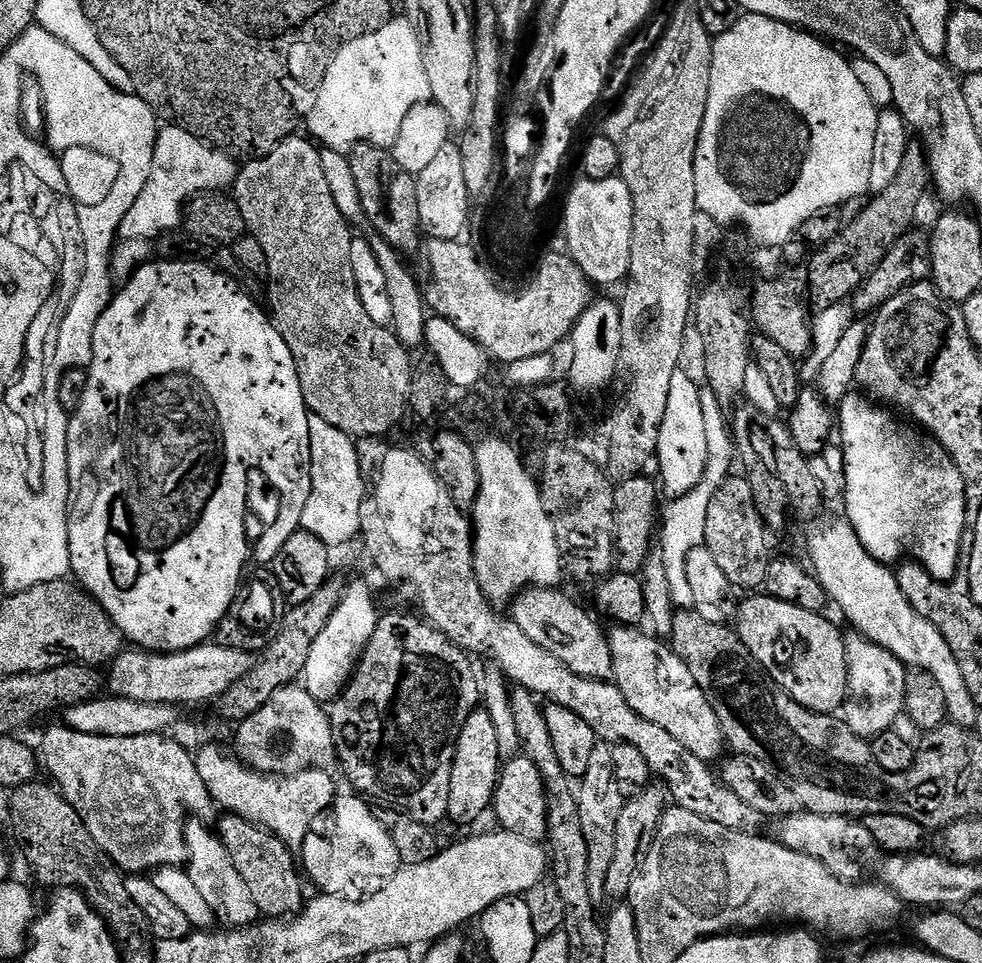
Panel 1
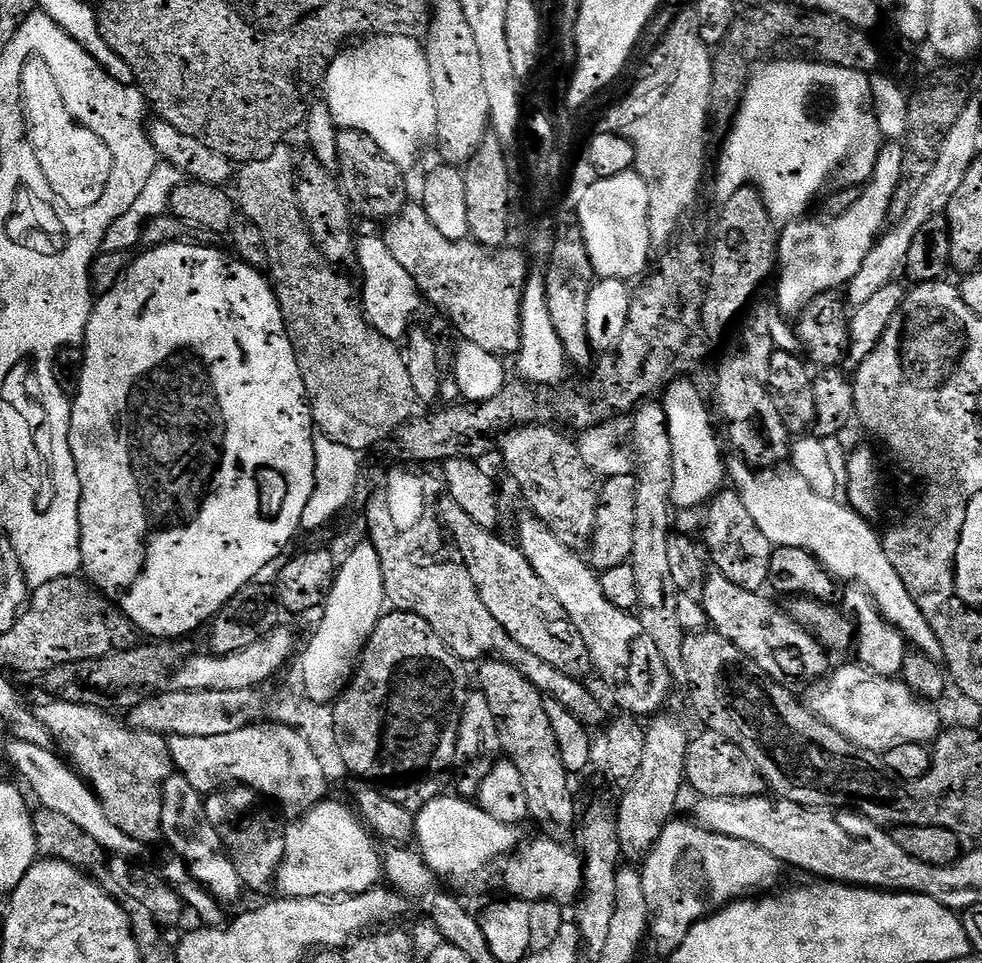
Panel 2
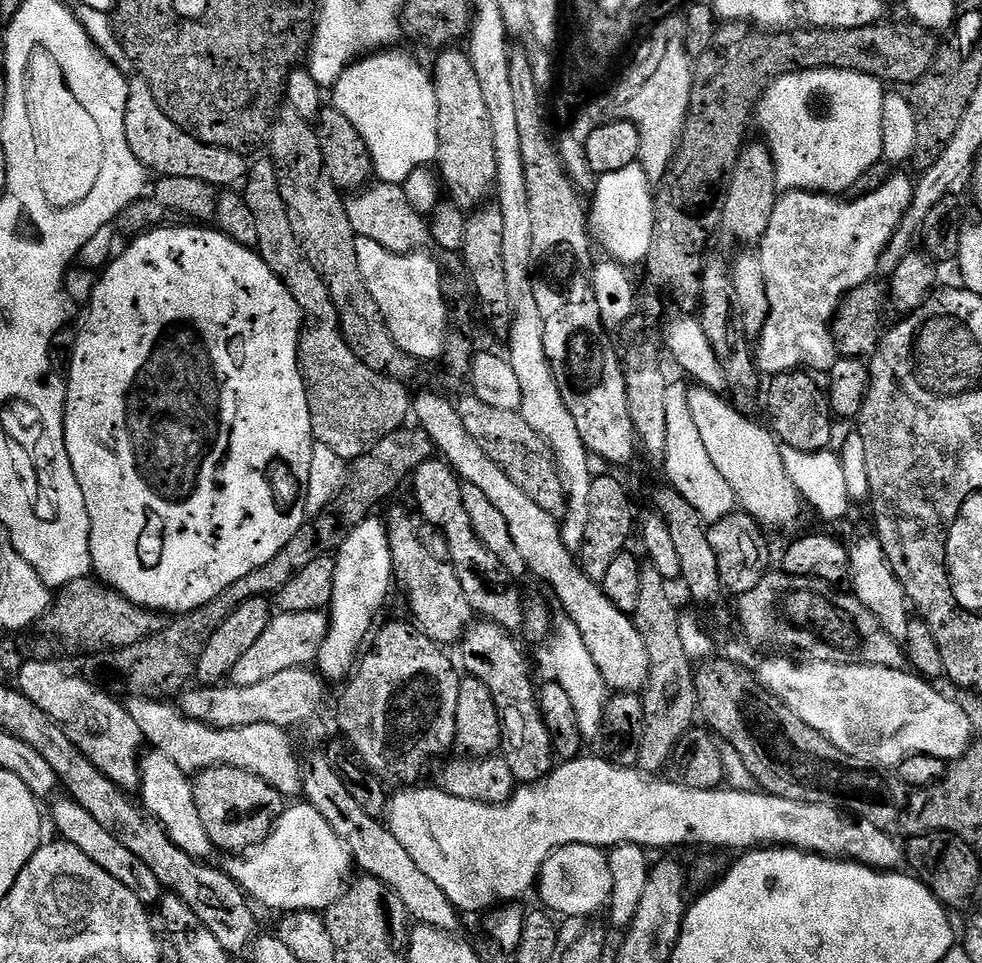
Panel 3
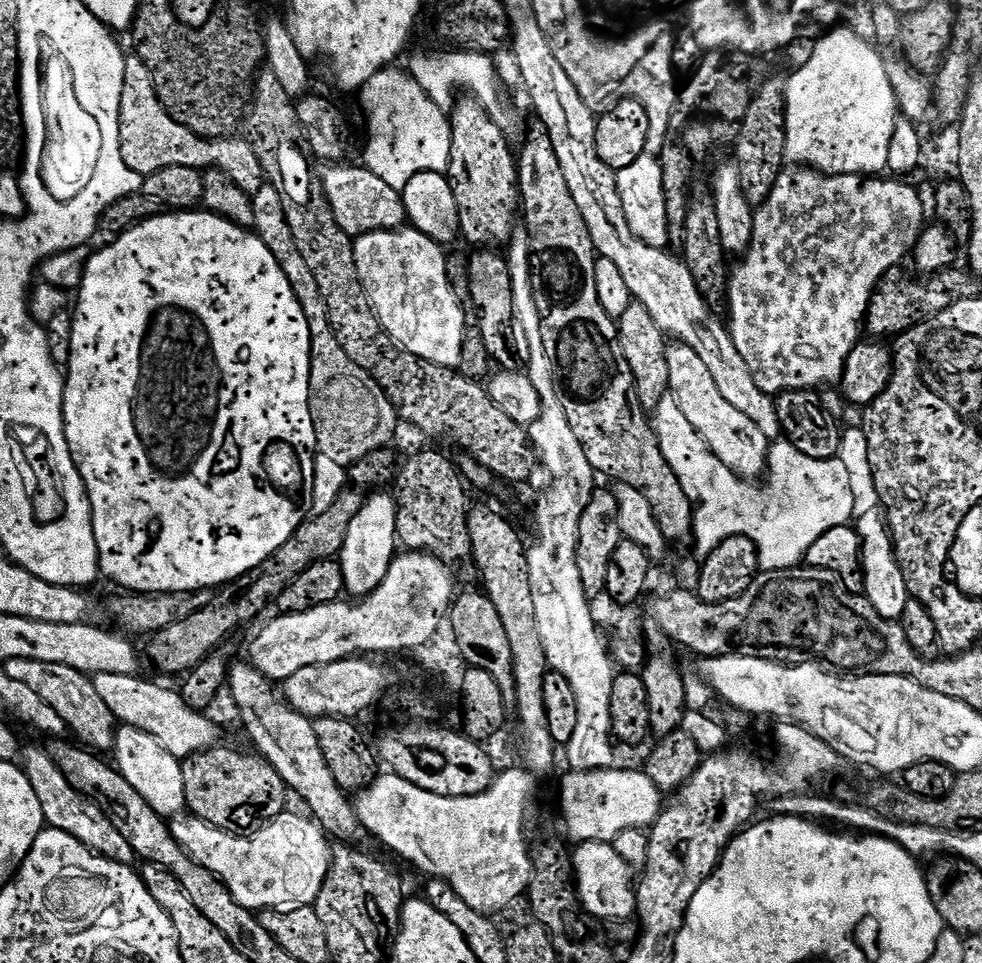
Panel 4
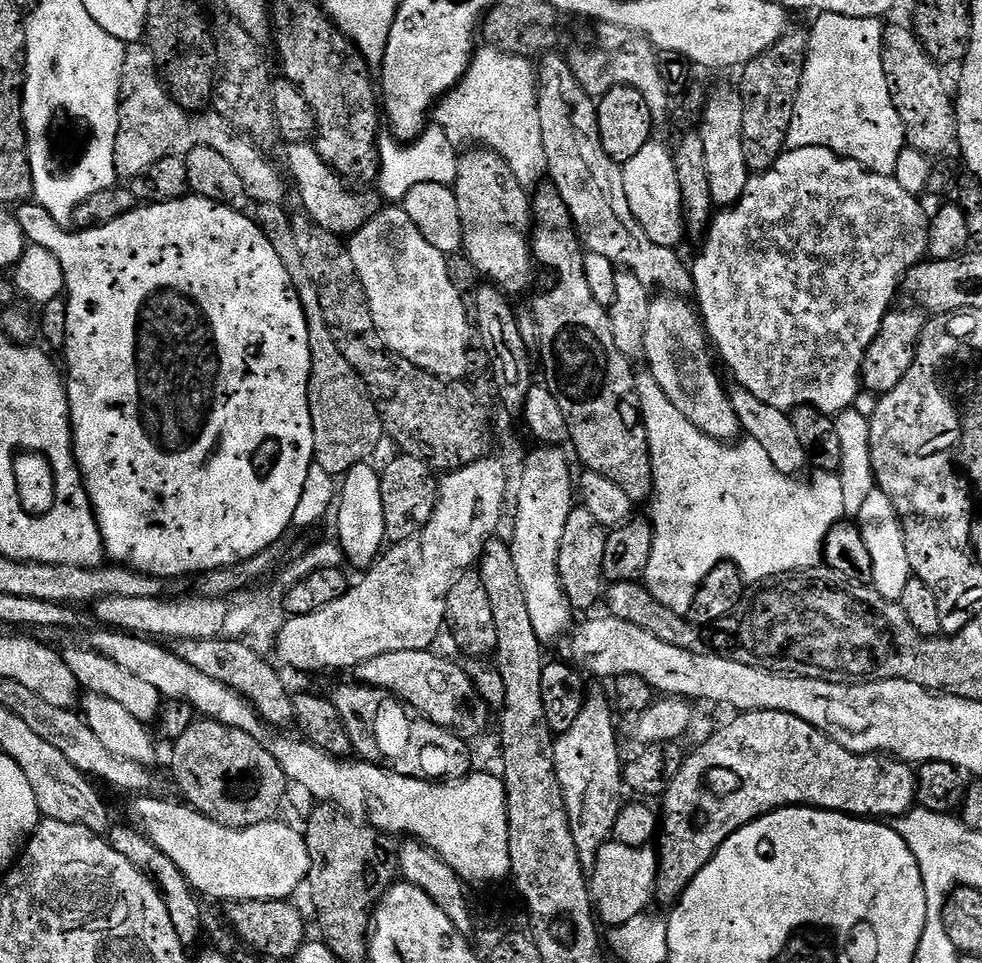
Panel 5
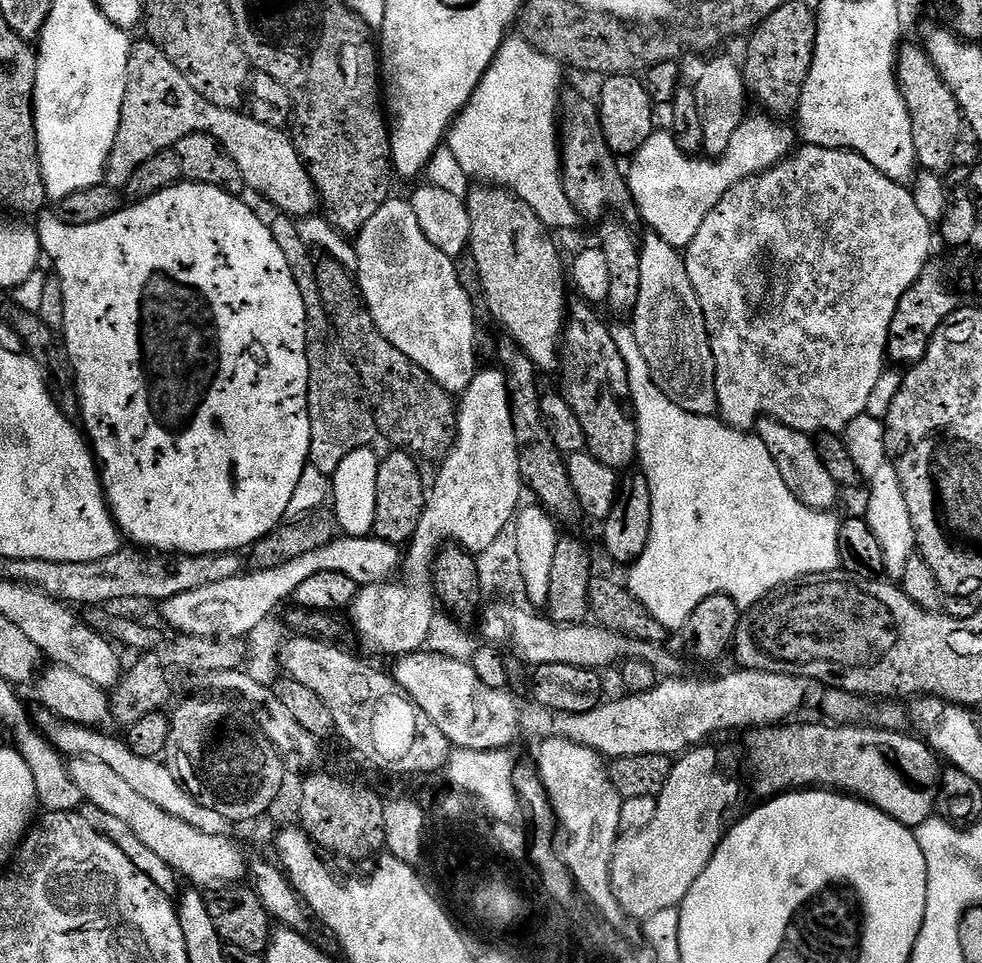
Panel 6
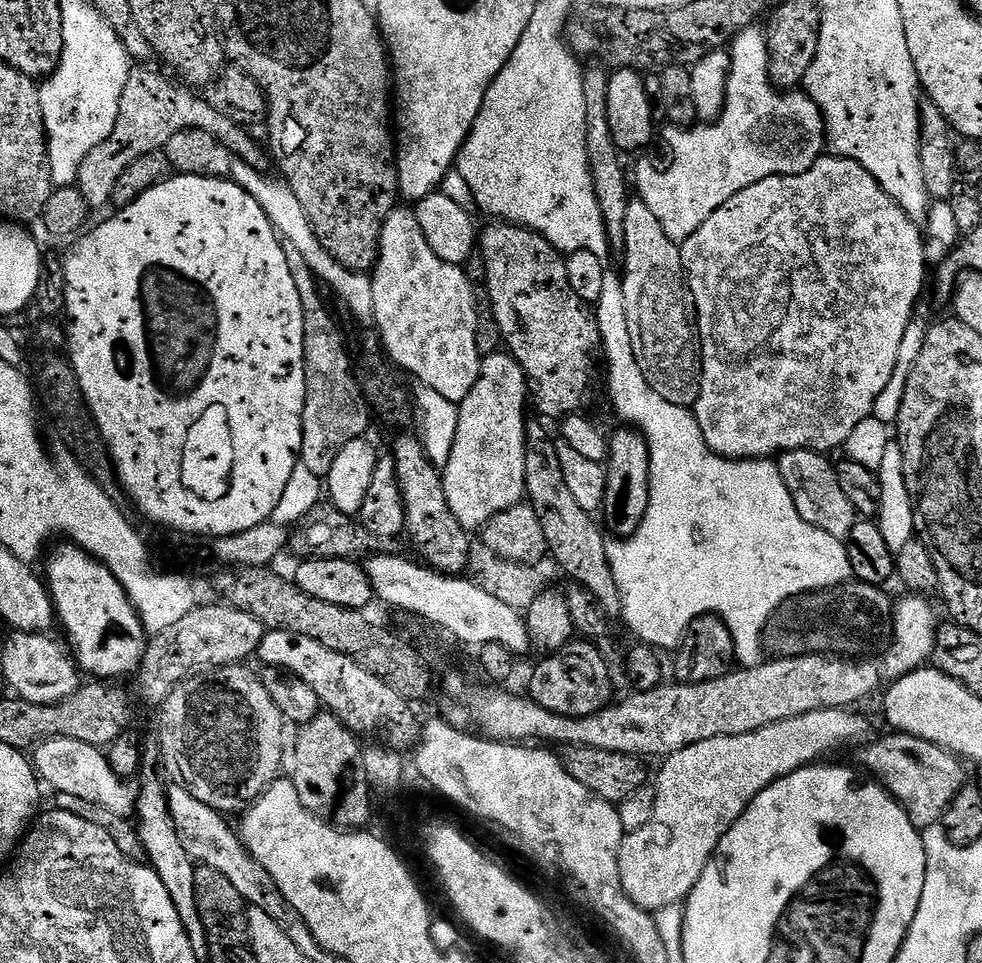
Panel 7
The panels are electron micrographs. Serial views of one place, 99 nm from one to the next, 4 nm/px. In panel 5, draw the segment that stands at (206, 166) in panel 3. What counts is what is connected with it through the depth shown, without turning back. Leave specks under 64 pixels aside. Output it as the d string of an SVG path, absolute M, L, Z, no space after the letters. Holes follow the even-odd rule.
M147 43L127 45L120 71L120 109L114 142L117 177L137 176L142 174L146 166L158 162L158 158L185 157L198 146L210 146L210 150L218 150L218 154L223 154L234 165L234 170L246 185L249 201L256 204L280 204L283 201L284 176L256 149L259 147L247 135L225 124L215 110L193 114L183 108L177 100L172 99L172 93L161 80L156 59Z

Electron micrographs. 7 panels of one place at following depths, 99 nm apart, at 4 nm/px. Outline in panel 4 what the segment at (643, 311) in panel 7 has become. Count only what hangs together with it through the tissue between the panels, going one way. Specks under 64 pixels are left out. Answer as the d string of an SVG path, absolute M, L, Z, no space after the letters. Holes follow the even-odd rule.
M673 343L666 354L666 366L670 368L668 391L678 402L678 410L686 414L686 422L706 442L710 451L719 458L734 475L741 478L760 478L765 475L768 463L770 441L737 408L730 406L718 390L710 370L703 364L702 358L694 354L685 344Z

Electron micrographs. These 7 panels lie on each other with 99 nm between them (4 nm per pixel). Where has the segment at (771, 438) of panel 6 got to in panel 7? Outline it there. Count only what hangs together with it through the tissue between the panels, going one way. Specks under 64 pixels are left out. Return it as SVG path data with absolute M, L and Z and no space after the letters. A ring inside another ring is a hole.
M808 448L780 452L778 463L782 482L786 482L786 490L790 490L790 498L794 498L798 514L802 514L810 526L818 526L818 530L826 530L826 534L847 541L850 530L854 530L856 525L858 513L838 482L835 463L825 453L812 452Z

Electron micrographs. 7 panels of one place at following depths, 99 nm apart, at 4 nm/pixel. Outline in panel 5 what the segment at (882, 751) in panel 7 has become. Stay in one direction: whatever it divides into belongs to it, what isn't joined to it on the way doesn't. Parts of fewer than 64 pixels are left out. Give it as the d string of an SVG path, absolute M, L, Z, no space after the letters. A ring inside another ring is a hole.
M758 710L733 716L736 717L729 724L722 725L709 740L702 741L693 752L685 755L678 774L674 774L674 782L670 782L663 794L664 812L662 808L658 820L655 899L667 906L675 905L730 834L767 812L811 806L861 818L895 818L905 816L916 804L916 768L907 760L898 760L887 754L846 750L846 746L838 746L834 738L794 714Z

